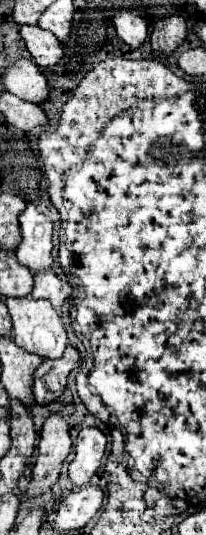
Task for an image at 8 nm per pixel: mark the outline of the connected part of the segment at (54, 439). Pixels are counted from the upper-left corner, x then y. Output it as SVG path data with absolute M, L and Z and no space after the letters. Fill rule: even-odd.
M50 413L42 425L38 457L32 467L28 497L40 495L44 489L56 483L62 463L70 453L70 447L72 447L72 439L68 433L68 423L64 421L62 413Z

